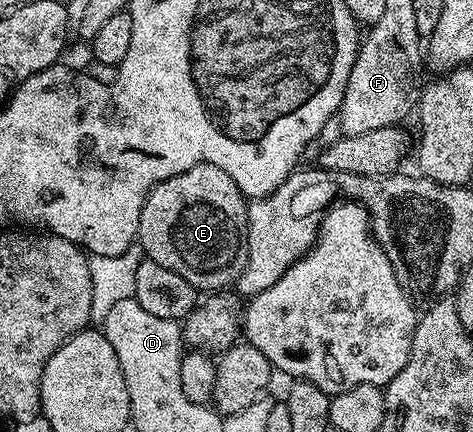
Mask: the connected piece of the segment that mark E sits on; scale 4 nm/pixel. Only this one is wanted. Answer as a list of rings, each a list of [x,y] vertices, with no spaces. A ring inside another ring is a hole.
[[[202,163],[158,183],[148,192],[140,216],[138,244],[147,260],[162,263],[170,271],[182,275],[198,291],[224,291],[235,286],[246,267],[248,254],[248,201],[234,179],[210,163]]]

